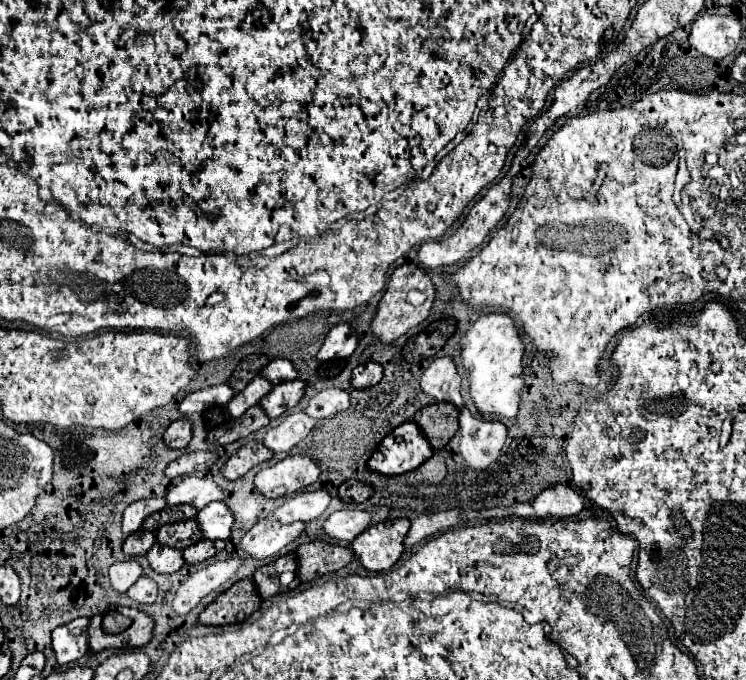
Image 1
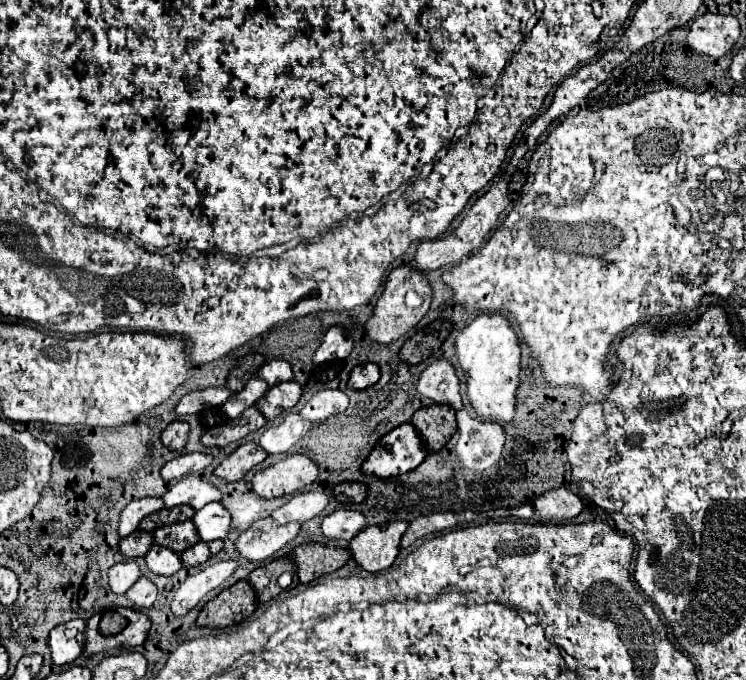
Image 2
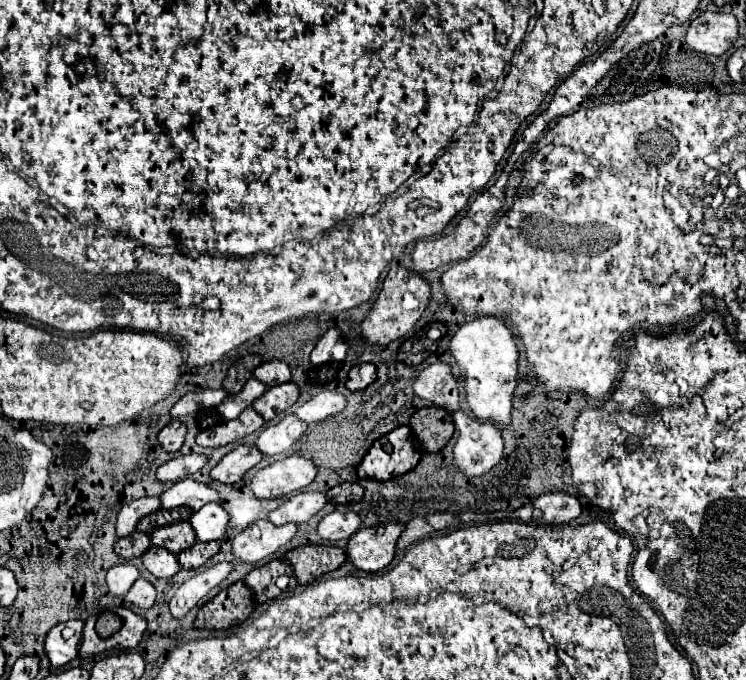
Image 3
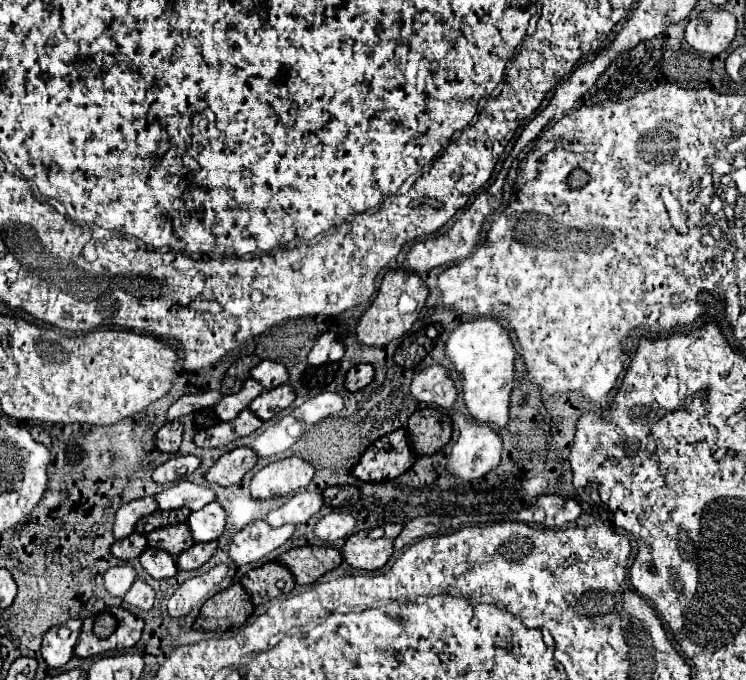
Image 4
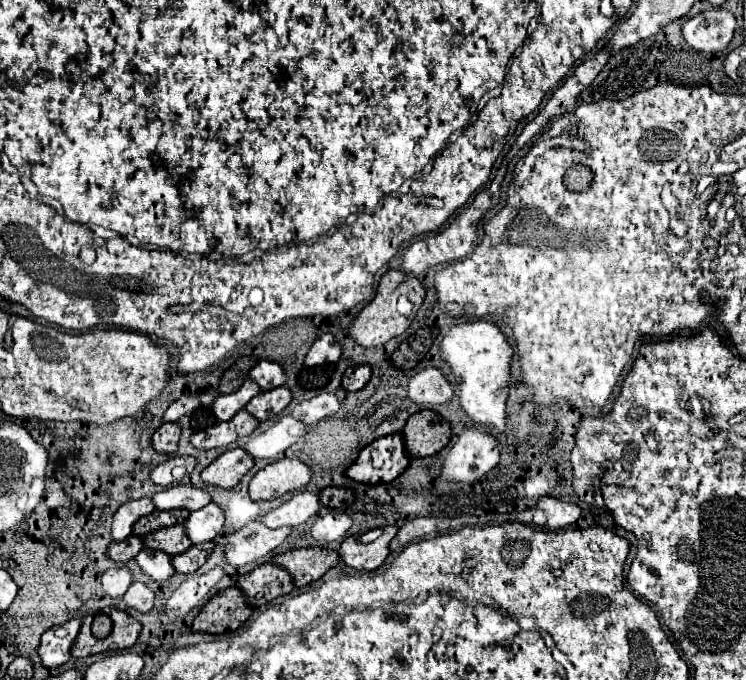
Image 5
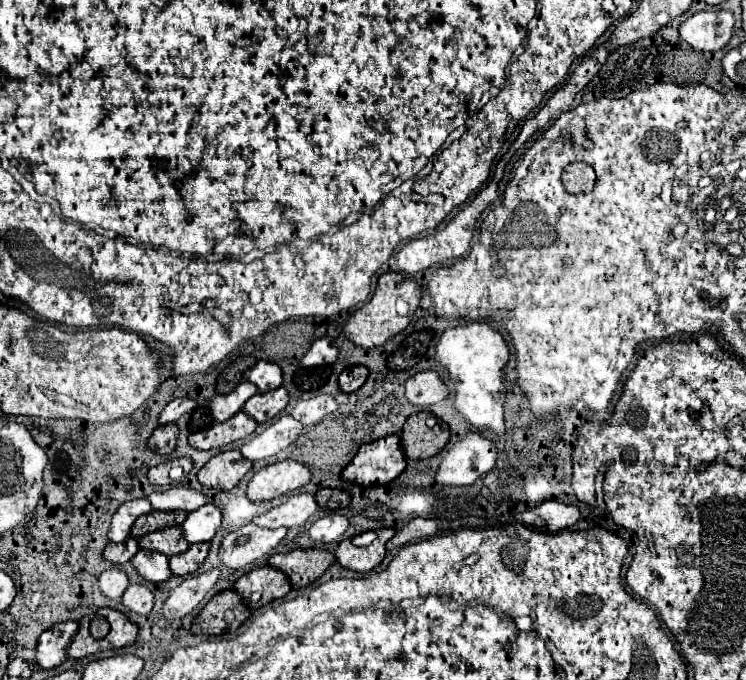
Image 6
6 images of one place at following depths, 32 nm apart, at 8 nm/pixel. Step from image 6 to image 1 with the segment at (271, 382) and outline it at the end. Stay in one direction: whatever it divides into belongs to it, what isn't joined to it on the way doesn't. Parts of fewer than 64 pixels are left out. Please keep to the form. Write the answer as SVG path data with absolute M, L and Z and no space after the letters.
M272 360L262 368L260 376L266 376L272 384L280 384L286 380L296 380L296 370L290 360Z

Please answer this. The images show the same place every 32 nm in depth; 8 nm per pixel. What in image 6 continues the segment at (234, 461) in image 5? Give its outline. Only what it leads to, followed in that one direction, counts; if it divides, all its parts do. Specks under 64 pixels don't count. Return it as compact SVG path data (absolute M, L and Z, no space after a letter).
M230 450L212 456L198 470L196 476L204 488L216 488L226 492L228 488L234 488L250 468L252 468L250 460L246 460L238 450Z

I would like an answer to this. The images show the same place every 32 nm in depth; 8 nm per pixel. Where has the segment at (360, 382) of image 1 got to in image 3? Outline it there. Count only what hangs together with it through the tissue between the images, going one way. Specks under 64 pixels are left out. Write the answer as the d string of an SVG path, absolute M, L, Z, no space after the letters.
M358 364L358 366L354 366L350 370L348 380L346 380L346 388L352 390L352 392L356 392L356 390L366 388L374 380L376 380L376 368L374 368L374 364Z

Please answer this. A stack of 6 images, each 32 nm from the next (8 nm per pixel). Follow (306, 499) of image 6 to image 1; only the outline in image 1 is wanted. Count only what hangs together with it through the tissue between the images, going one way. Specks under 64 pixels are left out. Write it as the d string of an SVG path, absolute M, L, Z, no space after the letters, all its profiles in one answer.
M310 490L310 492L300 492L292 496L286 504L282 504L274 516L282 524L292 524L292 522L308 522L318 518L330 504L330 494L326 490Z

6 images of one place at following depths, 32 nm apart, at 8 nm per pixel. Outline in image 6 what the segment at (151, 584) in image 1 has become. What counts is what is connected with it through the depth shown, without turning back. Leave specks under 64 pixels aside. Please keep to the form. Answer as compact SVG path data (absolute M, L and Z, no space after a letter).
M132 584L126 588L124 596L122 596L122 604L130 610L130 612L136 612L136 614L148 614L152 610L152 604L154 604L154 596L152 592L142 586L142 584Z

